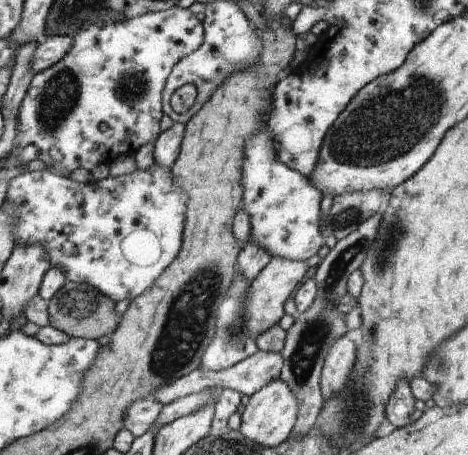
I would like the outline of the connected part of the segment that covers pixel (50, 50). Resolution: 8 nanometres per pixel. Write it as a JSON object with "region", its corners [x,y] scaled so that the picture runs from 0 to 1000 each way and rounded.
{"region":[[[141,77],[98,81],[92,92],[83,92],[75,123],[71,123],[75,163],[96,158],[130,136],[147,119],[152,105],[156,105],[156,81]]]}

